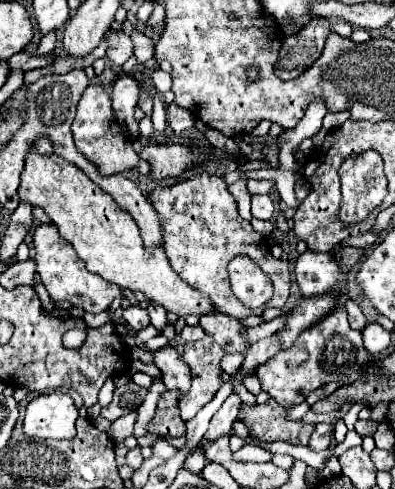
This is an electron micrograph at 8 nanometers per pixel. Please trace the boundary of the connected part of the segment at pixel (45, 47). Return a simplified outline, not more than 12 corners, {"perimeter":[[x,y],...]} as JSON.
{"perimeter":[[57,33],[41,37],[39,53],[47,55],[55,49]]}

